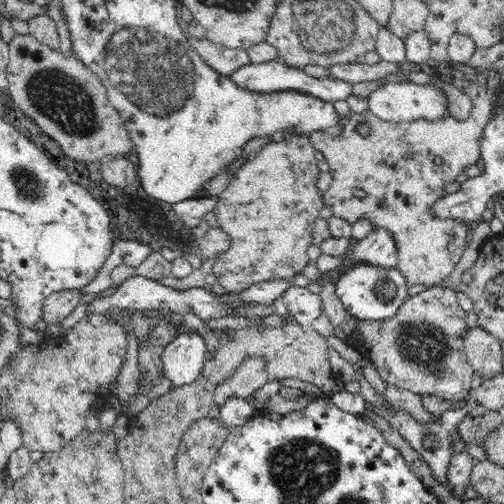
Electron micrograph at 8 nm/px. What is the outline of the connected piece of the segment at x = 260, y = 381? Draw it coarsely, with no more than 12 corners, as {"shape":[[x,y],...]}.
{"shape":[[248,356],[214,388],[214,403],[250,399],[269,382],[266,359]]}

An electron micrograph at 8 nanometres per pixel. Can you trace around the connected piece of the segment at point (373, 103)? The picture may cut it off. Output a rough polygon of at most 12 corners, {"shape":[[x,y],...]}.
{"shape":[[394,81],[372,90],[380,121],[438,120],[446,97],[436,85]]}

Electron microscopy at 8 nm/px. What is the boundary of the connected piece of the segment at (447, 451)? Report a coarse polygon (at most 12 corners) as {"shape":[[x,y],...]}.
{"shape":[[388,406],[376,413],[404,437],[427,462],[432,477],[448,481],[456,453],[457,424],[464,408],[420,422],[412,414]]}

